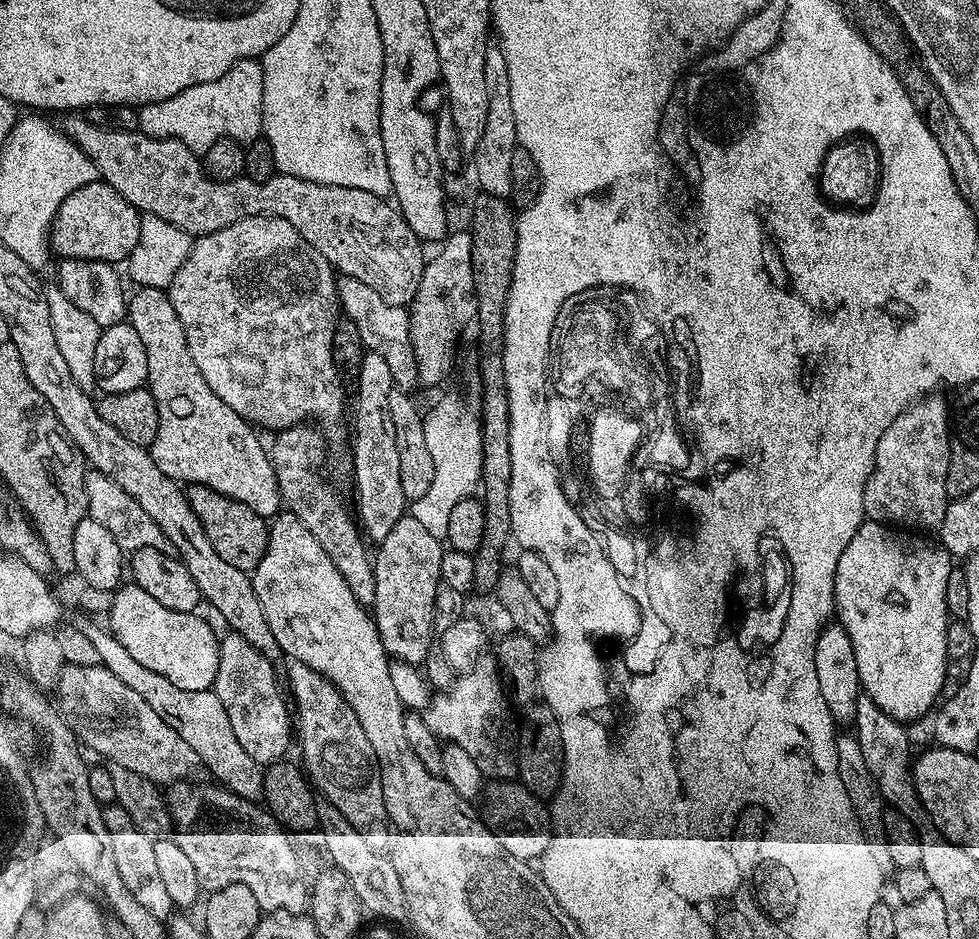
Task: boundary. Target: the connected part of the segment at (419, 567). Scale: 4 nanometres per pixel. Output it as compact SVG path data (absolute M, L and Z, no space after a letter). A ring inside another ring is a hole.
M406 514L394 524L386 538L379 541L377 548L379 550L375 552L373 559L375 594L372 599L372 616L382 638L384 650L397 661L413 666L421 665L430 650L431 640L432 643L434 640L434 608L437 586L441 582L443 543L427 533L427 529L416 518Z

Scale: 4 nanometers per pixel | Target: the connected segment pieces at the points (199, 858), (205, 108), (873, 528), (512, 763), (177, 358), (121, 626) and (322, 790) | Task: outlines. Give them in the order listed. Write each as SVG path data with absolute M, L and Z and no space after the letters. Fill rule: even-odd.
M192 783L171 785L166 799L175 835L180 835L177 837L182 851L198 870L201 889L217 892L231 884L250 886L265 913L303 913L310 904L310 884L300 873L289 833L259 803L244 800L215 783Z
M259 59L239 60L214 82L202 82L182 90L182 94L174 94L174 98L143 105L139 109L139 131L154 138L177 140L197 154L208 152L219 140L251 142L261 135L264 126L263 73Z
M865 522L854 538L850 538L850 546L842 550L834 578L834 612L854 644L863 695L878 702L886 714L901 722L909 722L933 711L934 705L941 699L940 691L946 685L948 675L946 630L950 617L946 606L946 582L954 567L954 557L935 539L923 540L920 536L923 535L897 530L887 524Z
M480 662L459 673L452 689L435 697L426 709L426 723L441 741L457 744L474 760L485 777L508 782L516 776L516 758L513 745L508 745L504 723L508 720L509 701L504 685L500 683L497 665Z
M137 287L135 291L136 293L133 296L131 293L126 300L126 320L127 323L132 325L132 329L136 331L138 338L142 338L142 346L146 346L146 366L148 367L146 387L151 392L154 402L158 406L158 434L154 438L154 442L150 445L154 462L158 462L158 470L162 470L162 474L166 474L170 479L183 482L185 485L205 484L206 486L210 486L210 490L218 490L218 494L222 494L226 498L234 498L238 502L250 506L250 510L254 510L254 514L265 518L275 517L281 511L282 501L280 499L280 491L278 490L278 478L276 477L276 471L272 465L272 458L265 441L263 444L256 437L257 429L249 421L239 416L234 410L230 410L230 406L226 406L226 402L222 402L222 398L218 398L218 394L214 394L214 390L210 390L210 386L206 386L206 378L202 378L202 370L198 370L198 366L194 366L194 358L186 346L186 330L178 318L178 310L174 310L174 306L170 302L167 291L162 288L142 287Z
M128 582L116 589L112 606L106 613L107 627L112 635L126 646L126 651L139 662L146 666L146 670L154 670L154 674L162 674L162 678L170 678L178 690L194 690L195 692L209 691L215 685L216 671L218 670L218 636L212 633L212 628L196 612L178 612L166 610L160 602L150 598L146 590L142 590L137 584Z
M289 663L288 688L294 709L294 736L304 759L303 771L323 799L329 800L355 828L369 830L385 823L380 763L362 731L358 714L328 679L305 664Z

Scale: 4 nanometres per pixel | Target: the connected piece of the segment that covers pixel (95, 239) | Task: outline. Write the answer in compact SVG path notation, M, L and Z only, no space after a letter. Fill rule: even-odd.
M95 182L74 190L57 210L53 218L48 242L57 257L66 260L127 261L140 233L141 213L118 190L109 184Z

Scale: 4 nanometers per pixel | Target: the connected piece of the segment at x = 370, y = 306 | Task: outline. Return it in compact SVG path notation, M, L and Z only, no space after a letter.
M340 276L337 279L336 295L343 315L350 322L354 322L358 334L362 334L365 349L378 354L382 362L386 362L386 366L390 368L393 385L400 390L412 390L412 387L417 387L420 375L416 369L416 359L410 338L409 309L386 302L382 294L370 290L370 286L358 282L353 276Z

